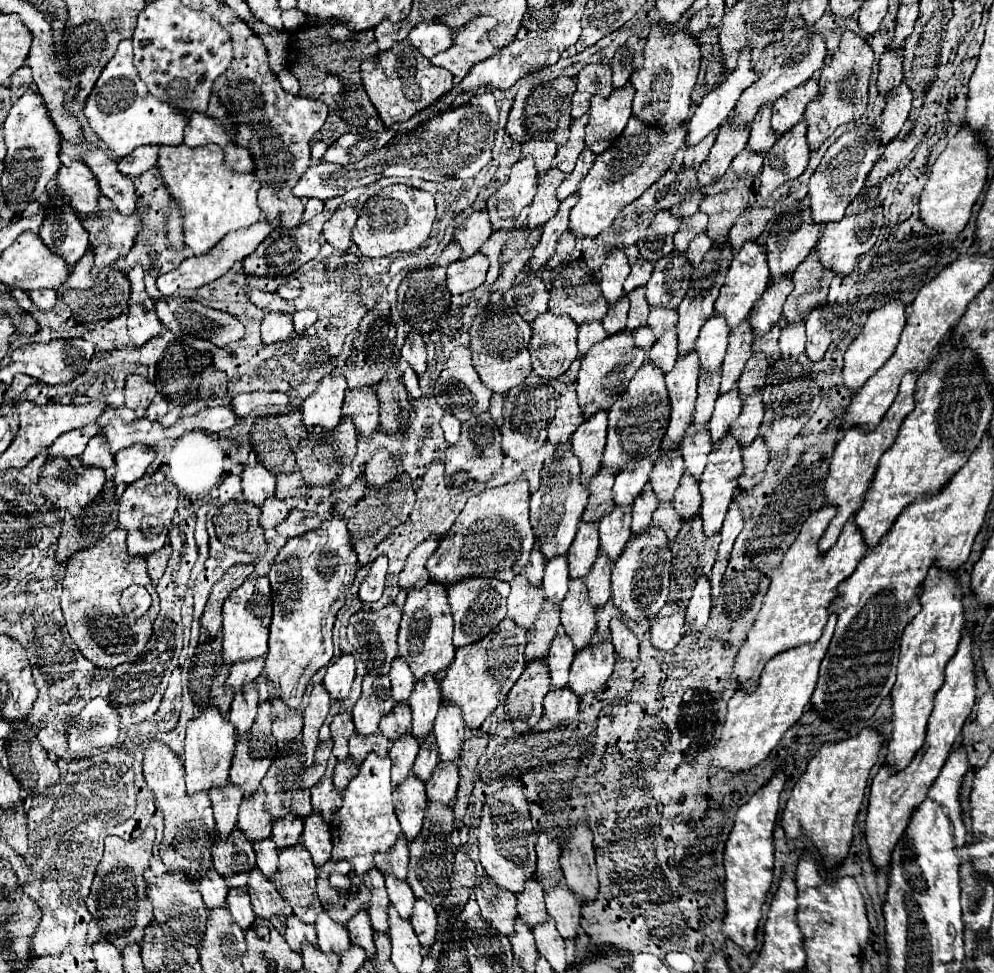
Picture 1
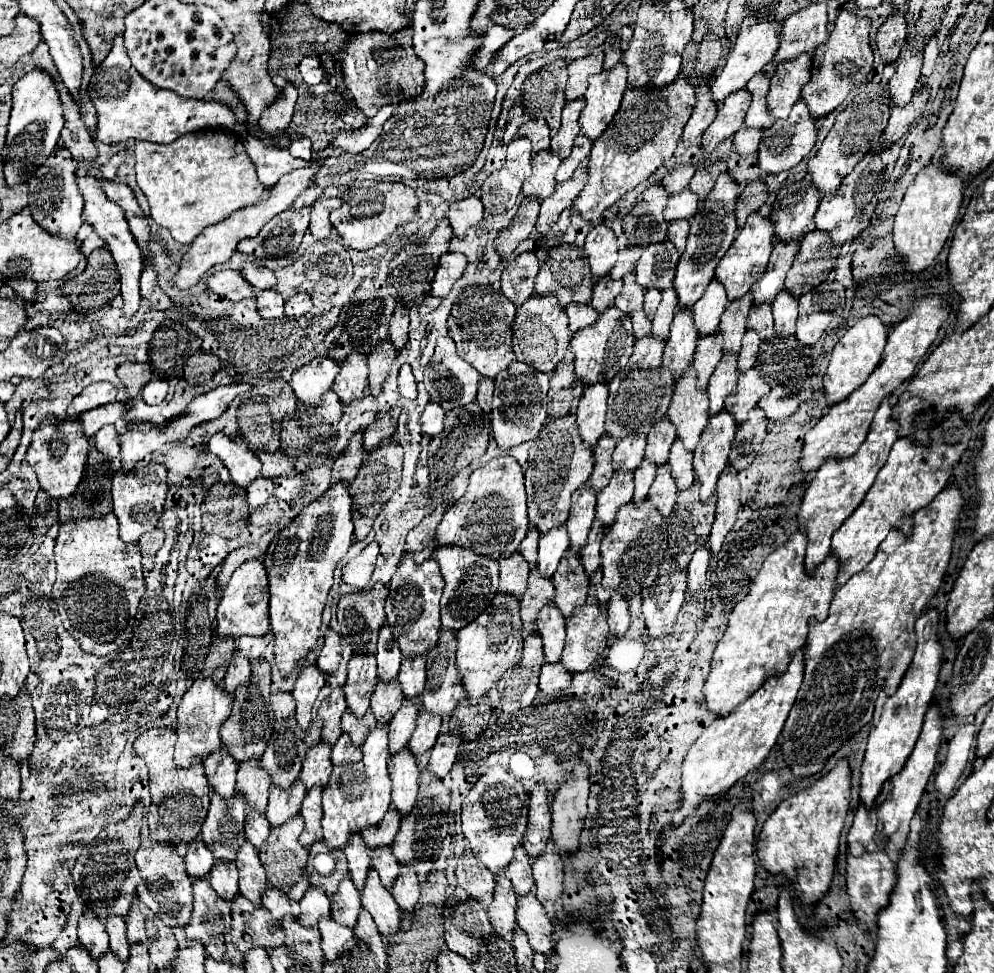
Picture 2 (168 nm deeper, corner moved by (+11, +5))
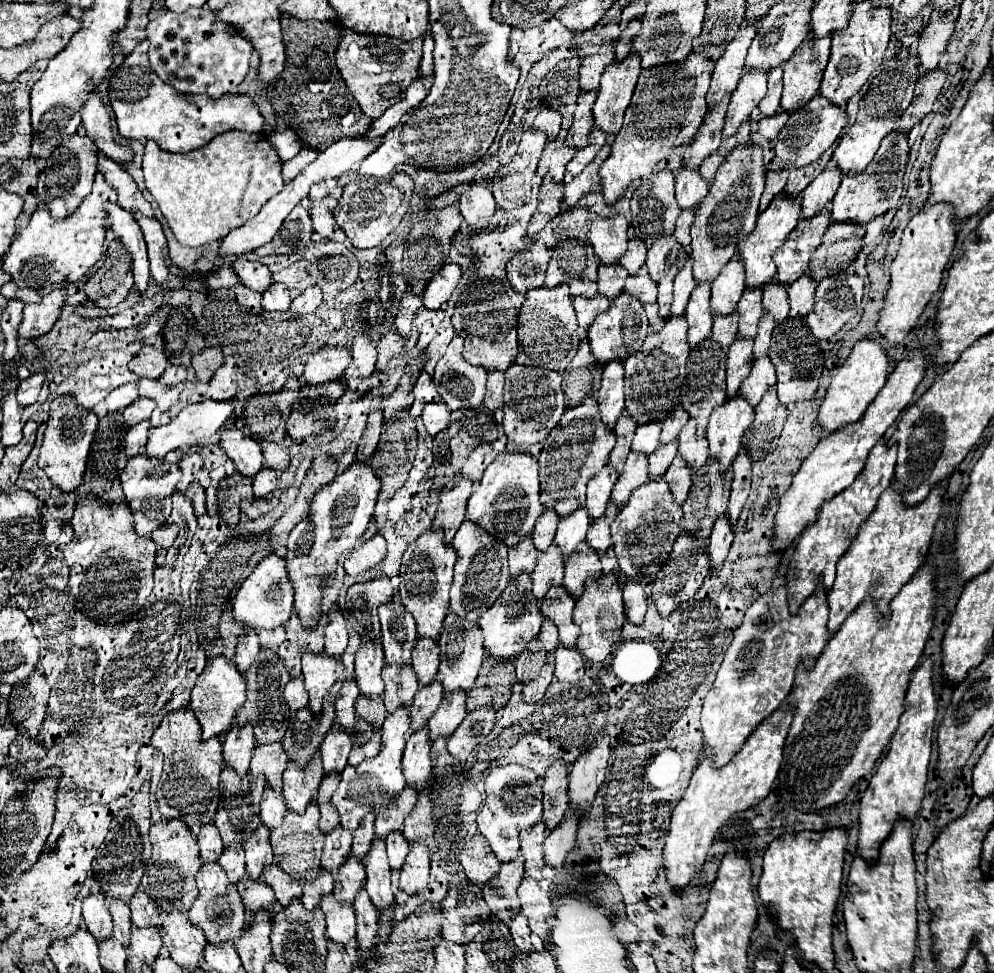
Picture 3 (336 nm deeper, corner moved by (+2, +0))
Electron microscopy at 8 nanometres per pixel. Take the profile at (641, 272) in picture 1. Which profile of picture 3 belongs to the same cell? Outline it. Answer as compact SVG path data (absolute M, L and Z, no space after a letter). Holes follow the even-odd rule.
M631 238L629 250L621 258L619 264L633 276L633 274L637 274L637 270L641 270L641 266L645 264L645 258L647 258L647 246L639 238Z

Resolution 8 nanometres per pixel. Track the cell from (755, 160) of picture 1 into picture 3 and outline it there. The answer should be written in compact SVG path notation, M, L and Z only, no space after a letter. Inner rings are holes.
M781 112L781 114L775 114L775 116L769 116L769 118L761 118L759 120L759 134L767 140L773 140L777 138L777 134L781 132L781 128L785 126L789 114L787 112Z

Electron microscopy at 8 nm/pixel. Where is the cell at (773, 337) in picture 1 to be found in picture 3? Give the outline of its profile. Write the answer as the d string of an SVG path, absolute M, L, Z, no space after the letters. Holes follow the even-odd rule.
M767 282L763 286L763 310L773 314L775 322L787 318L789 302L787 302L787 288L777 282Z

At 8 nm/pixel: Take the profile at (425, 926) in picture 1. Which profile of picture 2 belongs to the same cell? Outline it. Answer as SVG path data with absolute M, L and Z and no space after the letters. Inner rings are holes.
M402 867L400 875L390 887L390 893L394 895L402 911L414 911L420 897L420 883L416 877L416 871L412 867Z

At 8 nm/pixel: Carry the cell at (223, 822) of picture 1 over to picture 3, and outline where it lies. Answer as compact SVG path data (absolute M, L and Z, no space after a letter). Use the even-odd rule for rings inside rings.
M233 726L223 740L223 762L225 766L237 770L237 774L245 776L249 772L249 760L253 756L255 738L251 726Z

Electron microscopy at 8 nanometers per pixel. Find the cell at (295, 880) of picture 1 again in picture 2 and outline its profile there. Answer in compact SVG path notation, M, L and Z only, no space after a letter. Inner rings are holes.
M296 815L286 823L282 823L280 827L274 827L268 839L260 847L260 861L266 869L268 881L278 889L284 889L284 893L288 893L288 897L292 897L294 901L300 901L300 897L304 897L304 893L310 889L310 877L306 871L308 849L302 847L298 841L298 835L302 833L302 829L304 829L304 819L302 815Z

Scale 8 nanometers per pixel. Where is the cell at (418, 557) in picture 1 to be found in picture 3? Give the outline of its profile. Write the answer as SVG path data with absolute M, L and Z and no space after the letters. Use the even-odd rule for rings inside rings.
M461 480L451 492L441 496L441 504L437 508L433 528L443 530L447 544L451 544L453 534L457 532L457 526L465 518L465 506L467 506L467 500L471 496L471 486L473 484L469 480Z

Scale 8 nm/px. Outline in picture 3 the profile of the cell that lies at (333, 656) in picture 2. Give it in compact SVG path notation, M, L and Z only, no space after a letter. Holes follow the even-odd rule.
M333 606L327 614L327 628L325 628L325 654L331 658L341 658L347 648L347 628L345 618L341 616L339 608Z

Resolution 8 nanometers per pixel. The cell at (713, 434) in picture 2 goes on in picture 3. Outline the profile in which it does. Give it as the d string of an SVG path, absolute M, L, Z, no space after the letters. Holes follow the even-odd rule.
M741 396L729 398L723 406L713 410L707 426L707 440L709 454L719 462L721 472L731 468L753 416L753 408Z

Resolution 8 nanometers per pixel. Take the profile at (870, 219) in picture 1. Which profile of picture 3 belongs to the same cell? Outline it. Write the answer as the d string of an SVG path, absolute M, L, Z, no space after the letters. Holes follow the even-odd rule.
M893 132L887 138L883 138L873 162L867 166L865 172L843 176L841 186L833 198L831 220L833 222L853 222L853 224L865 226L877 216L885 214L889 208L895 208L903 192L903 174L905 174L907 154L909 154L907 134Z

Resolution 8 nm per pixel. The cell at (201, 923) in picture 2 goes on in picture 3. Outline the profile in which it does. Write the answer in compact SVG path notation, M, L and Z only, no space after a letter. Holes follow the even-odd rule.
M217 862L201 866L201 870L197 874L197 888L199 888L199 896L189 910L189 920L193 922L193 926L201 928L207 936L207 942L213 946L223 946L227 942L235 942L243 934L245 906L239 898L237 888L229 882L227 874L221 870L221 866Z

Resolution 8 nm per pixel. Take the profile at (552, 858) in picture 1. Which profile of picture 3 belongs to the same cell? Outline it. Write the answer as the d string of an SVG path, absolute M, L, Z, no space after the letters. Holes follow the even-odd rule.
M557 760L547 774L543 776L543 822L547 826L547 832L551 832L563 818L567 804L567 766Z

